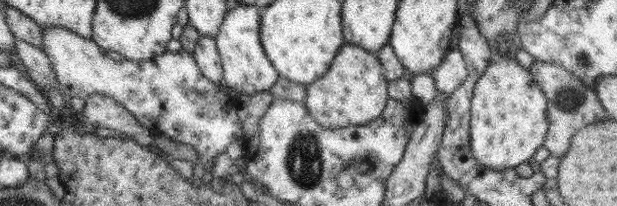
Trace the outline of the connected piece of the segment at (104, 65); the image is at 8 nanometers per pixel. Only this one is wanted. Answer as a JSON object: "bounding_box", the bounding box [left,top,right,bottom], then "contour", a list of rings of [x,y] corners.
{"bounding_box":[42,26,244,167],"contour":[[[60,26],[42,28],[42,41],[61,92],[84,99],[92,94],[114,98],[145,128],[193,146],[203,167],[225,153],[231,142],[244,138],[238,117],[239,97],[221,82],[206,79],[192,53],[183,48],[178,52],[167,50],[157,59],[135,62],[113,60],[92,38],[83,38]]]}

